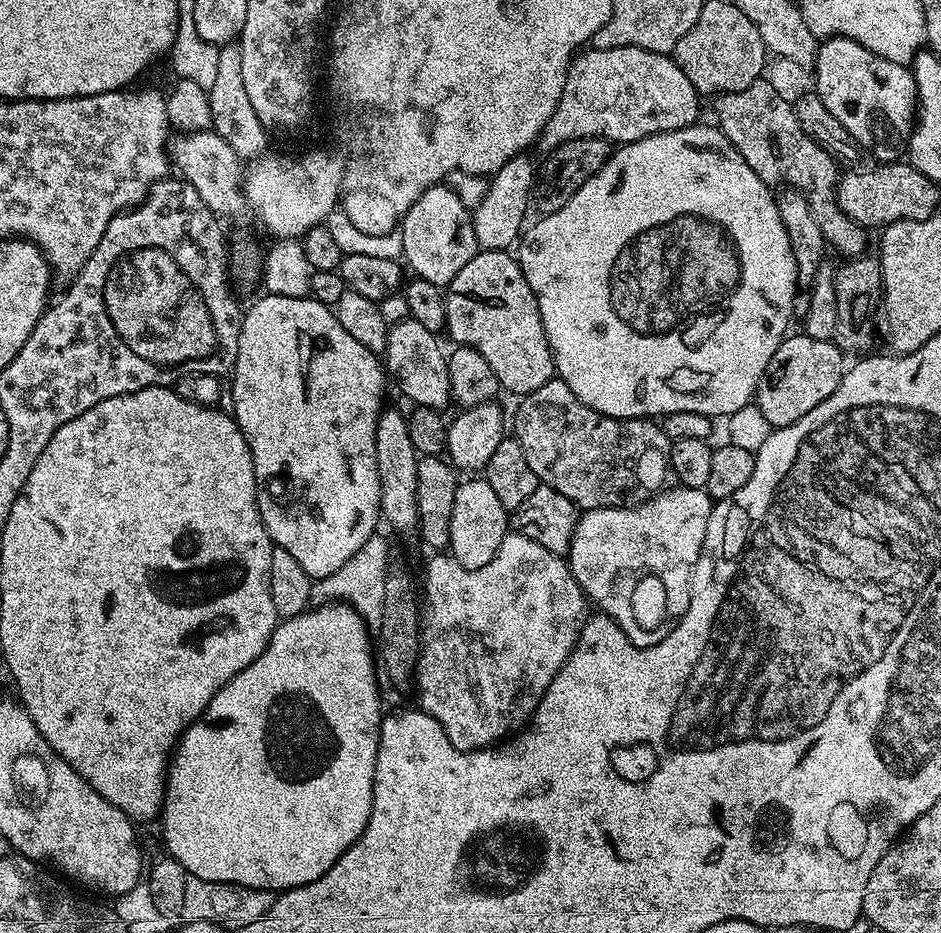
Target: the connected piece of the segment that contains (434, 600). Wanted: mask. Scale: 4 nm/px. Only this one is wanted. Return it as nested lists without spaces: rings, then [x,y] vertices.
[[[509,530],[502,538],[502,546],[498,546],[498,554],[486,562],[486,566],[478,566],[478,570],[466,570],[450,554],[432,554],[428,565],[424,568],[424,588],[422,584],[422,623],[420,626],[420,660],[416,663],[414,692],[420,695],[419,711],[433,716],[446,730],[446,738],[460,752],[476,752],[480,748],[491,748],[521,731],[536,713],[538,702],[546,694],[550,682],[558,674],[558,670],[568,661],[568,655],[576,647],[576,638],[580,635],[580,626],[586,619],[584,604],[586,597],[574,574],[568,569],[568,561],[564,556],[546,550],[546,546],[538,546],[534,538],[526,538],[521,532]]]

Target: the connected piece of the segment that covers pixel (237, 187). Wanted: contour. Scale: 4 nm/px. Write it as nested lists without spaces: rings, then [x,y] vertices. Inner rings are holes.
[[[214,130],[179,133],[169,141],[168,154],[173,164],[180,170],[179,175],[194,186],[203,204],[213,213],[226,220],[236,217],[247,209],[243,193],[243,163],[223,136]]]

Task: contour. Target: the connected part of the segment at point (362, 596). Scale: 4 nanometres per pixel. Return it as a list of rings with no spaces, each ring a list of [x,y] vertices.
[[[375,532],[363,543],[361,549],[341,569],[324,579],[313,581],[311,598],[315,605],[339,602],[351,605],[369,629],[379,629],[382,620],[383,596],[386,591],[386,574],[392,562],[390,550],[381,533]]]

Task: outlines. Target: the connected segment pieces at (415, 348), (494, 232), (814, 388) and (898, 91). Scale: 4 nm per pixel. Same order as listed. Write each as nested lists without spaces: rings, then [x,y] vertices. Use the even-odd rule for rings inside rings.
[[[403,318],[391,325],[386,338],[386,350],[382,353],[382,363],[387,375],[400,387],[404,396],[409,396],[413,405],[421,408],[444,410],[449,407],[450,374],[448,373],[448,358],[445,349],[440,349],[437,333],[426,330],[422,322],[411,318]]]
[[[521,154],[510,158],[506,166],[502,166],[497,172],[493,172],[487,181],[488,189],[485,197],[472,212],[472,225],[476,235],[476,243],[481,249],[490,252],[508,250],[519,241],[522,229],[525,227],[524,215],[530,206],[530,193],[534,188],[534,166],[528,154]]]
[[[803,334],[792,335],[785,335],[778,350],[774,350],[774,358],[770,358],[756,387],[754,403],[762,410],[762,414],[766,414],[766,422],[770,422],[773,429],[798,422],[798,418],[810,414],[818,402],[826,402],[826,398],[838,390],[840,377],[846,371],[845,353],[832,340],[819,340]]]
[[[830,36],[817,47],[814,71],[814,90],[822,98],[826,110],[846,126],[850,138],[857,140],[861,149],[873,156],[873,161],[899,161],[907,153],[916,115],[916,80],[909,65],[890,62],[890,58],[882,58],[874,54],[874,50],[866,50],[866,46],[845,36]]]

